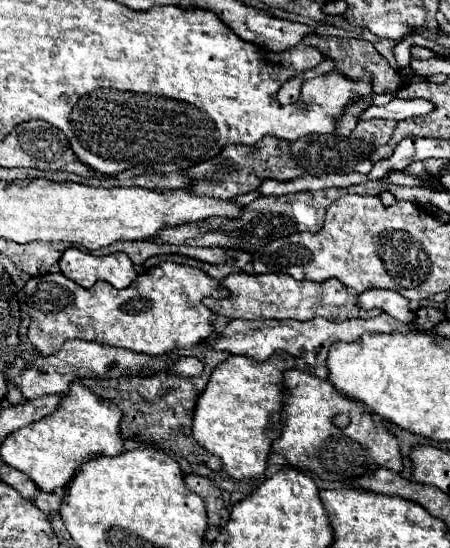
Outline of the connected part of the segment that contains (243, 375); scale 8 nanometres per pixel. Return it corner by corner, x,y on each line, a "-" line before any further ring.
277,352
277,356
271,356
265,360
265,364
257,364
257,360
245,360
243,356
229,356
225,362
221,362
205,390
199,394
195,410
193,410
193,426
191,434
193,438
211,454
215,454
223,462
223,470
235,478
261,478
267,466
267,456
271,452
271,442
279,438
279,422
281,422
281,386
283,386
283,370
289,370
295,366
295,358
287,352

